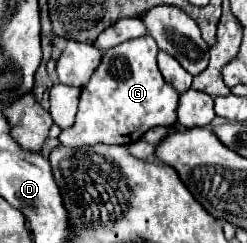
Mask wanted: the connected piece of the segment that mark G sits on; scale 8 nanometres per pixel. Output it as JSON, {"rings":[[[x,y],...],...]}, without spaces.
{"rings":[[[151,36],[121,42],[103,52],[101,64],[89,82],[81,88],[79,112],[75,126],[63,130],[59,140],[63,146],[81,148],[97,144],[133,144],[143,132],[155,126],[169,126],[177,122],[177,98],[179,92],[171,88],[161,76],[155,56],[157,46]]]}

